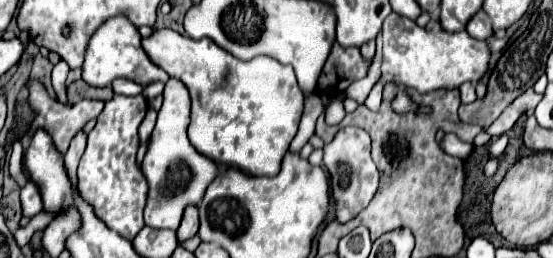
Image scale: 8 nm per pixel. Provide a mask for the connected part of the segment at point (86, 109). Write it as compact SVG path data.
M33 78L27 82L27 90L29 90L29 106L31 106L31 110L35 112L35 118L33 118L29 130L21 136L21 144L23 144L23 148L29 146L29 140L31 140L33 132L37 132L37 130L45 130L45 132L53 138L53 146L55 146L61 154L65 154L67 148L69 148L69 144L71 144L71 140L75 138L77 130L83 130L83 126L85 126L89 120L97 118L99 112L103 110L103 102L99 102L99 100L85 100L85 102L81 102L81 104L73 104L73 106L61 104L59 100L53 100L53 98L49 96L47 88L45 88L39 80L33 80Z

